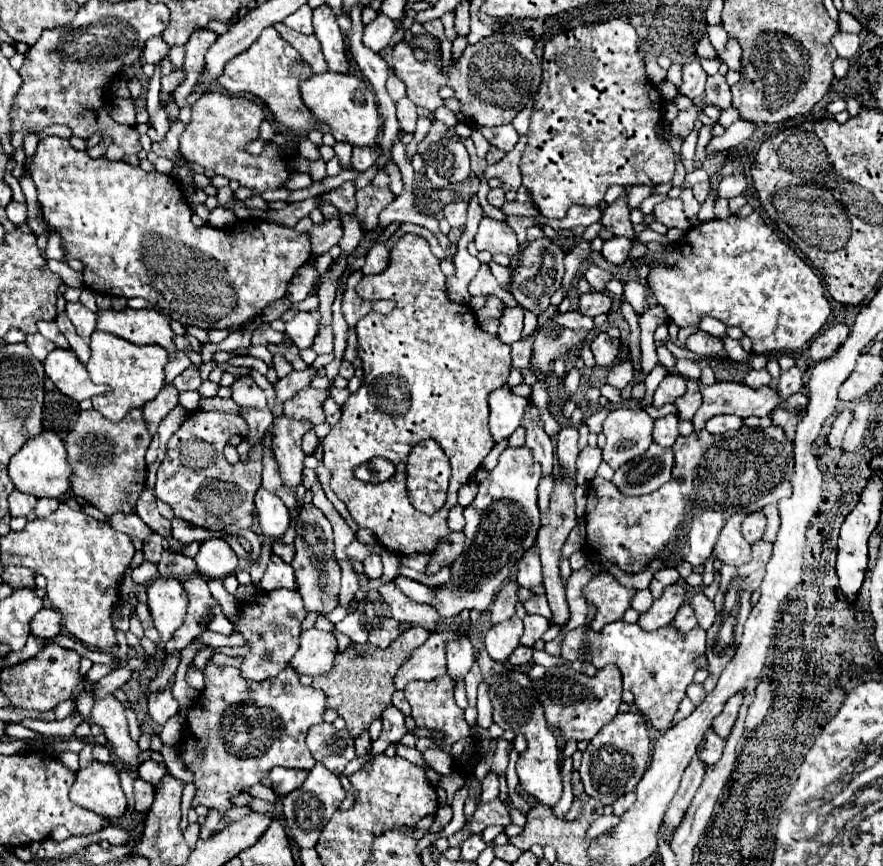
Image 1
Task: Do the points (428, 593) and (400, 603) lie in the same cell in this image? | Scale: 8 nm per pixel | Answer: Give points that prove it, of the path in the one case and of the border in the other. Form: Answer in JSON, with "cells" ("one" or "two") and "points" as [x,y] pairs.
{"cells":"two","points":[[393,582],[404,594],[408,595],[408,598],[411,598],[416,602],[421,602],[424,604],[430,603]]}

